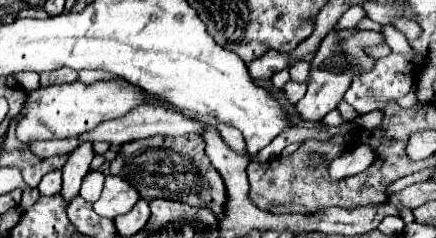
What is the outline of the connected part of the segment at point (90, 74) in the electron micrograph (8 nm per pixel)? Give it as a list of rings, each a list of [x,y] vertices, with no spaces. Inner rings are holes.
[[[83,70],[79,72],[81,82],[99,82],[99,80],[115,80],[111,72],[93,72],[93,70]]]

